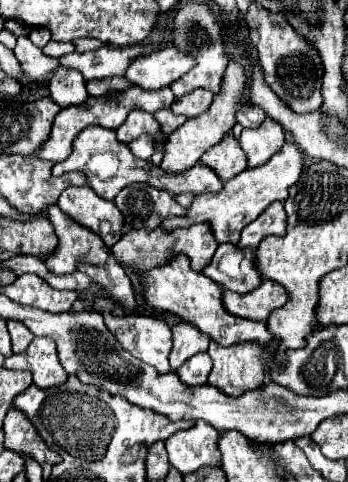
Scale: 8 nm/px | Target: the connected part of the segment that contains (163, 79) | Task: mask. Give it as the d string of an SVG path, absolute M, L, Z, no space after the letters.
M166 45L148 55L136 57L124 77L132 85L142 85L144 89L160 89L180 79L194 65L196 63L190 55L184 55L174 45Z

